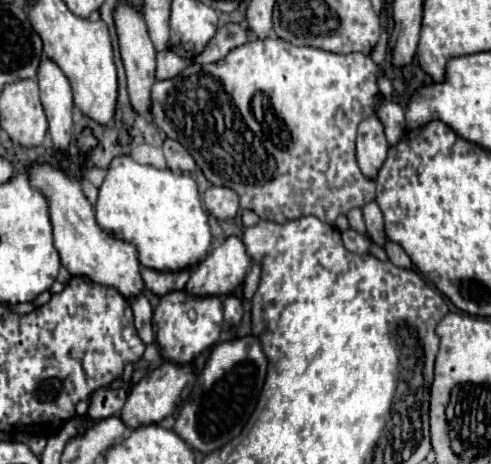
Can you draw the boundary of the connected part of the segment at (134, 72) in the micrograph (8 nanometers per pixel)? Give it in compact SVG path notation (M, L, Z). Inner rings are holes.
M122 1L120 7L116 9L114 19L116 19L120 55L122 55L126 77L128 77L130 103L132 103L132 107L136 107L136 111L140 111L140 115L150 115L150 111L152 111L152 85L156 83L156 51L154 51L154 45L148 37L144 17L138 11L130 9L126 5L126 1Z

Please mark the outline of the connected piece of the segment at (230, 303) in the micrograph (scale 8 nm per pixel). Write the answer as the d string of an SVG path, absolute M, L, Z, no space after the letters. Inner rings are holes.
M234 295L224 297L224 319L232 321L234 325L240 325L242 321L242 301Z

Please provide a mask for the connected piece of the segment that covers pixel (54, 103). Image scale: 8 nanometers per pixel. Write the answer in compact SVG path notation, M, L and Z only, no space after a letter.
M42 59L38 69L40 101L48 117L48 133L56 151L68 151L72 143L72 87L62 69L50 61Z

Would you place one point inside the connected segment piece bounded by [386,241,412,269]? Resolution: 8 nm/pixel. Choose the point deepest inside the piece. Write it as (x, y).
(396, 254)

